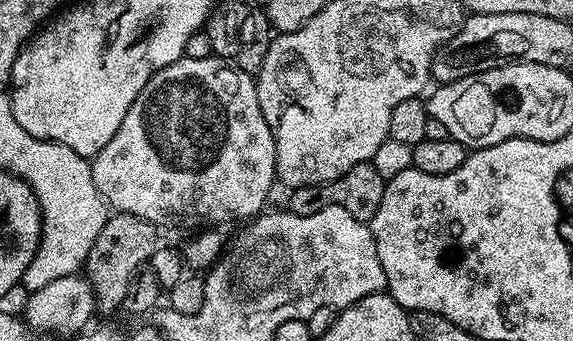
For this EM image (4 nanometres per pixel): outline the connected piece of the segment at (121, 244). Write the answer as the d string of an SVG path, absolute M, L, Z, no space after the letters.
M119 211L107 218L104 229L100 229L100 237L92 244L84 268L85 278L94 286L99 312L114 311L125 304L135 275L149 264L152 253L160 245L158 235L159 228L144 221L144 217L132 217L132 213Z

